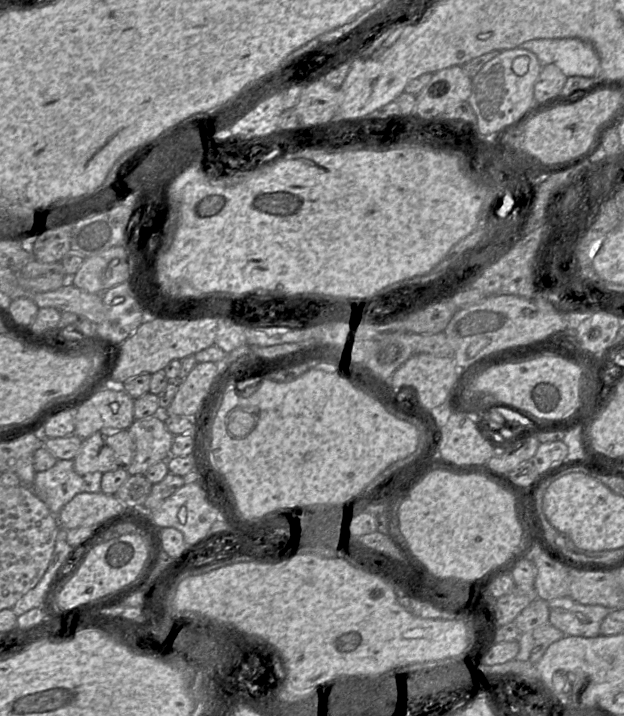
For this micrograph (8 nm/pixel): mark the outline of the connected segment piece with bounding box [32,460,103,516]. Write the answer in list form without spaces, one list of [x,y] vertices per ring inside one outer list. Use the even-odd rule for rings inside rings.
[[[57,460],[50,469],[36,472],[32,490],[57,516],[75,495],[101,492],[102,474],[93,472],[79,475],[74,470],[73,460]]]

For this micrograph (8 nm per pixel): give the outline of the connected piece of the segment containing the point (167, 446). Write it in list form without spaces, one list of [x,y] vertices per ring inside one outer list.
[[[162,412],[135,419],[127,430],[135,444],[135,455],[127,467],[130,475],[143,475],[150,466],[171,456],[174,435],[167,429]]]

